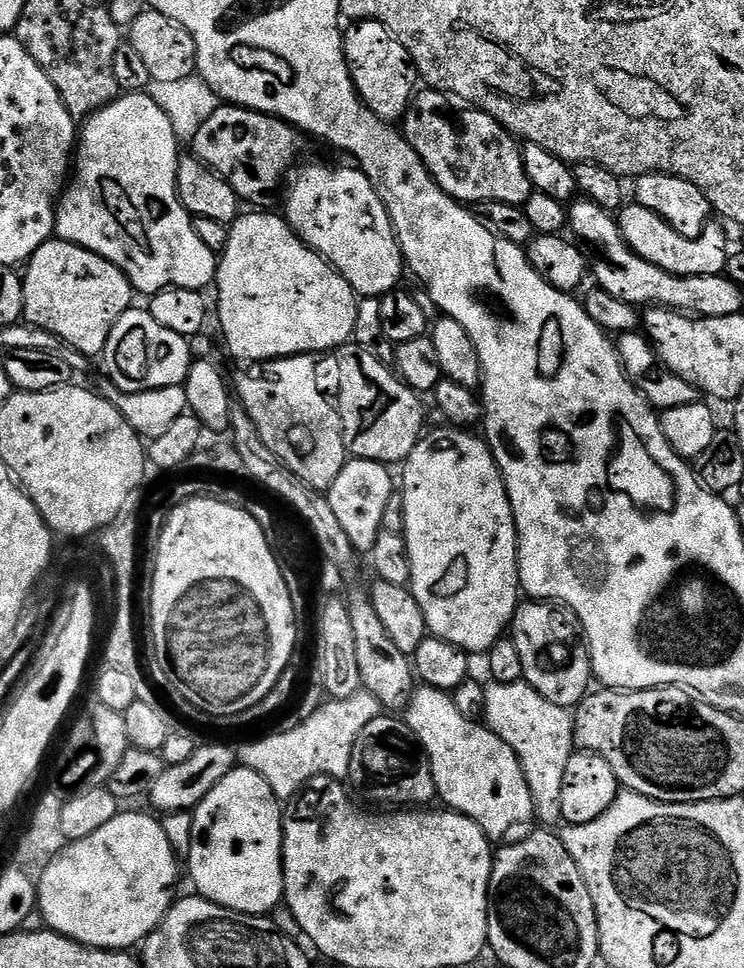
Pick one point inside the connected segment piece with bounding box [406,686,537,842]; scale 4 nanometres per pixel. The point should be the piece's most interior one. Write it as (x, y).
(475, 772)

